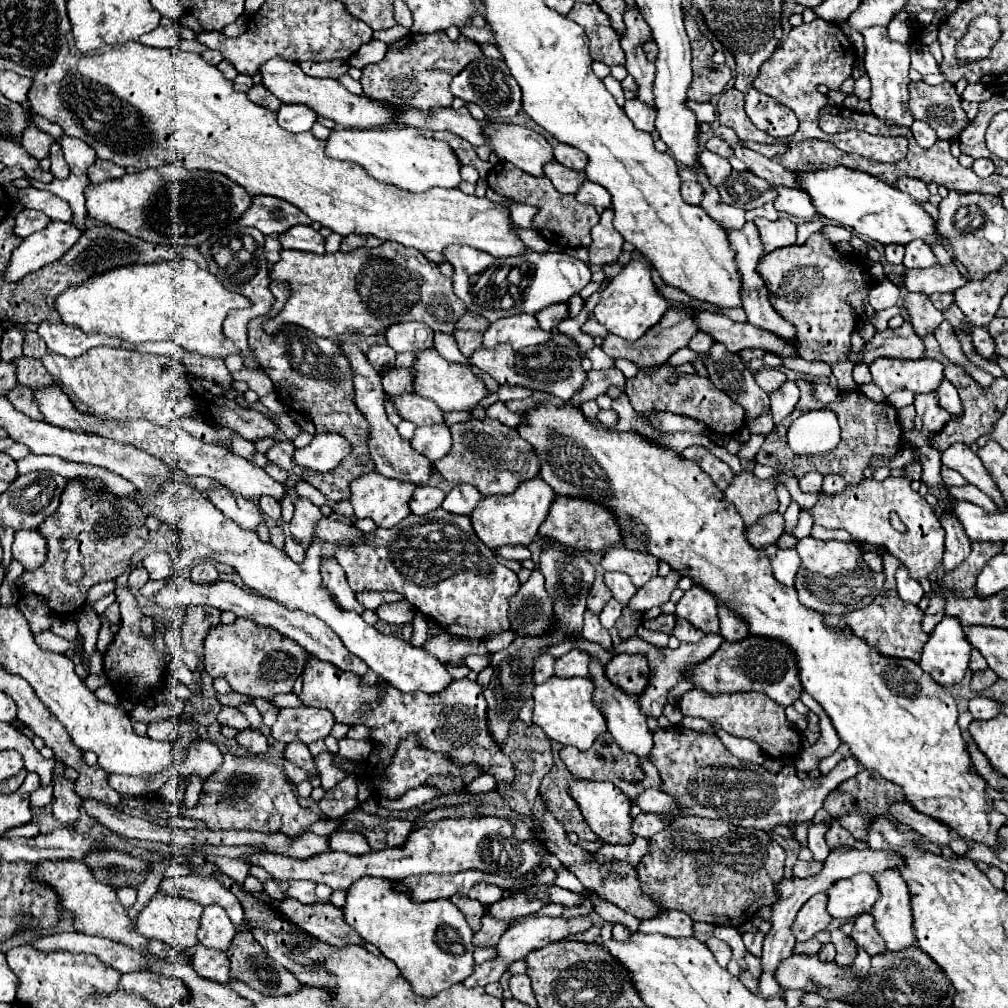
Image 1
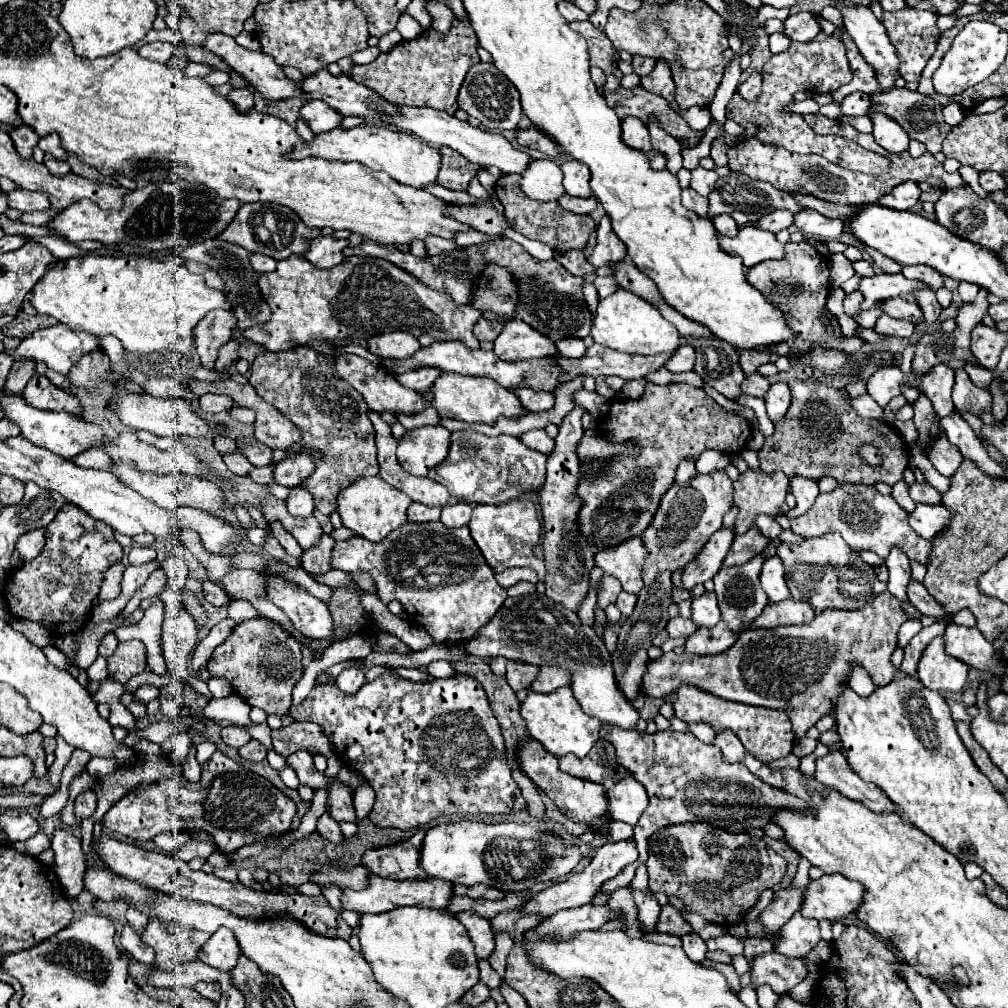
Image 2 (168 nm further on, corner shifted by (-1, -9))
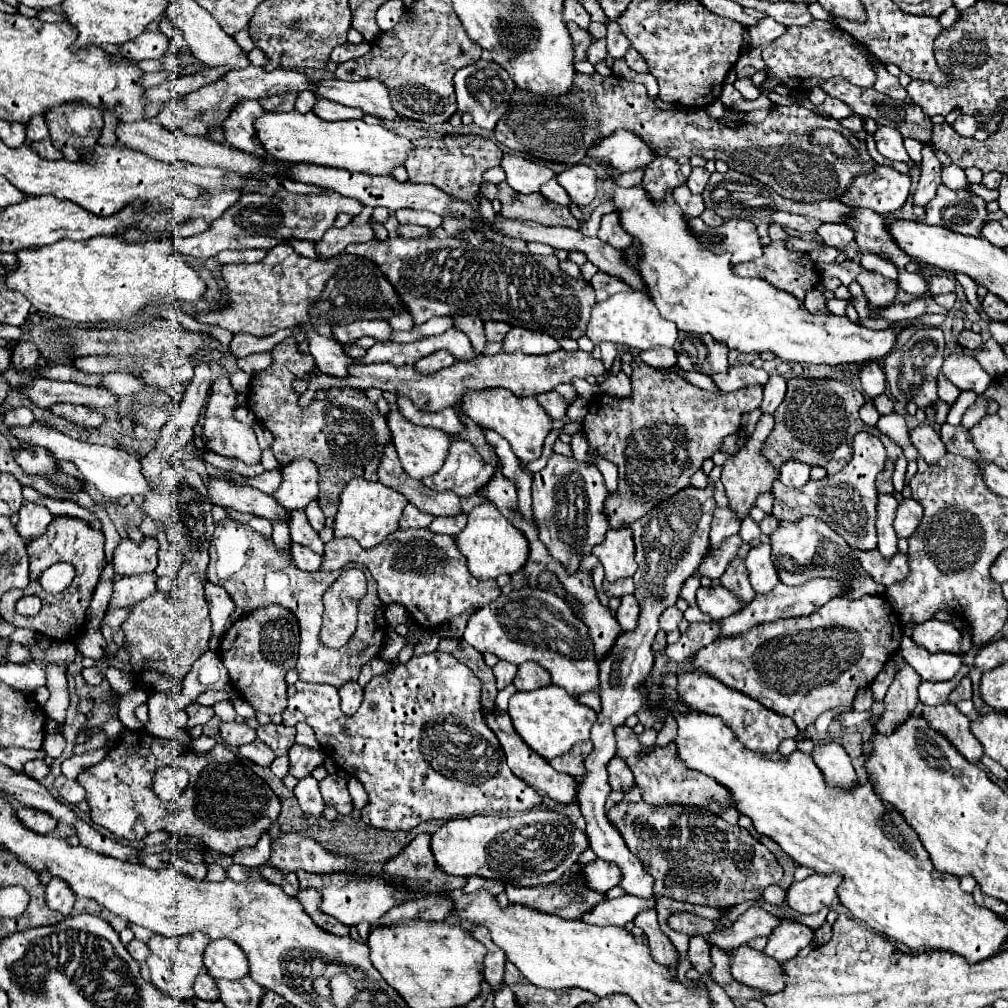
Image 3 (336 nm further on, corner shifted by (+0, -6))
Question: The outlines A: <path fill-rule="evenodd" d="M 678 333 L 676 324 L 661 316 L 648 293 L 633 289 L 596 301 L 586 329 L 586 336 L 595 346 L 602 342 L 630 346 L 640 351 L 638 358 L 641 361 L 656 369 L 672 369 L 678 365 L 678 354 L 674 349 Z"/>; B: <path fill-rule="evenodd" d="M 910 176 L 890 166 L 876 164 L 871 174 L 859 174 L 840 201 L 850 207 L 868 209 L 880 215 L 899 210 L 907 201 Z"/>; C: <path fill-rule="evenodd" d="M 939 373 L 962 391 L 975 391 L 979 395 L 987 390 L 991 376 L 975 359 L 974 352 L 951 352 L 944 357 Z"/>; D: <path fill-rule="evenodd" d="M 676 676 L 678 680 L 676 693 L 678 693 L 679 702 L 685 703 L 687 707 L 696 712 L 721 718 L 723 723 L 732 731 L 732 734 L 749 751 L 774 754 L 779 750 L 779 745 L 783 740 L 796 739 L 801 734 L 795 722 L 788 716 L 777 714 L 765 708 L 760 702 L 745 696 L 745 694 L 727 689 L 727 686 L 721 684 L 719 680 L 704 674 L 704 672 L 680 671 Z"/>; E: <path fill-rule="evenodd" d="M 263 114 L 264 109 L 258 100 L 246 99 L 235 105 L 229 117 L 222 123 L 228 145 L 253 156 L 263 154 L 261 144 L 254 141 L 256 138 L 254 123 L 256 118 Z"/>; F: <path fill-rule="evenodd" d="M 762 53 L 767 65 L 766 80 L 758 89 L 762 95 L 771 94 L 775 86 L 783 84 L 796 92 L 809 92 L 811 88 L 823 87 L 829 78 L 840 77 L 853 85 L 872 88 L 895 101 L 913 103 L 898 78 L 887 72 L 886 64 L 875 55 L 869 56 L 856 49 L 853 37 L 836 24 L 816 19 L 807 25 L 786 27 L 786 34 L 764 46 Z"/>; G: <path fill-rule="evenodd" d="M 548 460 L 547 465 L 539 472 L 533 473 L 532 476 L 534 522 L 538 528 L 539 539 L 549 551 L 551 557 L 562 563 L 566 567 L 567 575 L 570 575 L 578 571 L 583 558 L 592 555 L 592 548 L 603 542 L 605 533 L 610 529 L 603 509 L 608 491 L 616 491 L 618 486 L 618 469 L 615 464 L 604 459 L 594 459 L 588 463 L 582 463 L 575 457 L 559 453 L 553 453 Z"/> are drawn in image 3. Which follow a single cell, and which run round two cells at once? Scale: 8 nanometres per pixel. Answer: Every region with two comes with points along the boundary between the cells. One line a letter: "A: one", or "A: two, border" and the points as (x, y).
A: two, border (673, 347), (655, 346), (640, 351)
B: one
C: one
D: one
E: one
F: two, border (871, 56), (871, 69), (874, 74), (872, 87)
G: two, border (592, 461), (593, 465), (603, 476), (608, 490)

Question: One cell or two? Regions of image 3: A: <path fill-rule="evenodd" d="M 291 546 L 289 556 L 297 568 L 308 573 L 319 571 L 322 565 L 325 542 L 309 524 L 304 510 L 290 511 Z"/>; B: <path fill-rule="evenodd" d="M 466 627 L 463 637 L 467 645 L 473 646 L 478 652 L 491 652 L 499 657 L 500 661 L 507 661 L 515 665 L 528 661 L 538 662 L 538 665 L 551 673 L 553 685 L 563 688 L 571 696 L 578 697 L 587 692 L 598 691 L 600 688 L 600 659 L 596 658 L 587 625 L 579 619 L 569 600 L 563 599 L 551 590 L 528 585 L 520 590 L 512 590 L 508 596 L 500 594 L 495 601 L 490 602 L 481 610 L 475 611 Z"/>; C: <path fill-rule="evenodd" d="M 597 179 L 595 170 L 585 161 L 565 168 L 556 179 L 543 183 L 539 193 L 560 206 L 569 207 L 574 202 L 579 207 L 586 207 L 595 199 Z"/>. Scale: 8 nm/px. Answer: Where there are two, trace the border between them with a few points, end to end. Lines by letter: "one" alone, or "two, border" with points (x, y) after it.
A: two, border (292, 542), (305, 545), (321, 555)
B: one
C: two, border (556, 178), (556, 181), (566, 191), (572, 201)

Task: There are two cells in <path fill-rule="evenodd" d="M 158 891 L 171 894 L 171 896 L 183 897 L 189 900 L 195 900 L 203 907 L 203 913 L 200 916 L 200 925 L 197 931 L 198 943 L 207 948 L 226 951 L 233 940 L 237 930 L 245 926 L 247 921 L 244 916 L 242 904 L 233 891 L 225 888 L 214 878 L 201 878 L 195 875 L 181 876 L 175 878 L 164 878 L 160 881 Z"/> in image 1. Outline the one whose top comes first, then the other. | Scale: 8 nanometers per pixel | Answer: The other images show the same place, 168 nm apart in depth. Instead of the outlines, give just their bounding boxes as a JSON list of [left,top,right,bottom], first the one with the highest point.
[[158,875,247,928],[197,904,239,951]]

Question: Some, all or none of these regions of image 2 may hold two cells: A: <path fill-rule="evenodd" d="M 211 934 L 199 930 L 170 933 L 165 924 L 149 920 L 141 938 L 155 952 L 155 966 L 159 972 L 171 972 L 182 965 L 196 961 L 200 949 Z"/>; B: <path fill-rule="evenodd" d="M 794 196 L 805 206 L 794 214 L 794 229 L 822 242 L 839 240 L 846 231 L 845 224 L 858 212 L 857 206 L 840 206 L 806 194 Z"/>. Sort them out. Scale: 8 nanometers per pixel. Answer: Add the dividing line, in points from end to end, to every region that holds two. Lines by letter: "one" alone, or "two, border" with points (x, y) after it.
A: one
B: two, border (805, 207), (813, 208), (828, 217), (839, 218), (844, 224)

